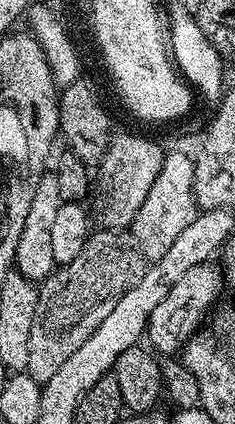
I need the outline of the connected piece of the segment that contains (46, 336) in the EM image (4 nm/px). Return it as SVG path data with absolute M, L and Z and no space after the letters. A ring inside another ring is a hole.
M100 229L86 239L82 252L70 263L59 266L52 276L39 286L38 311L34 327L30 327L30 363L27 372L35 381L48 381L58 367L98 331L98 323L114 311L118 299L138 279L146 268L144 252L136 245L131 232Z

